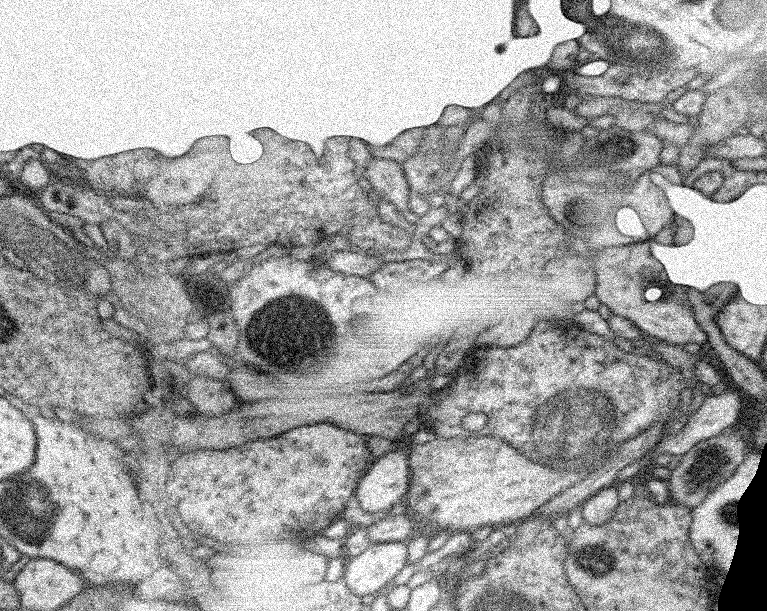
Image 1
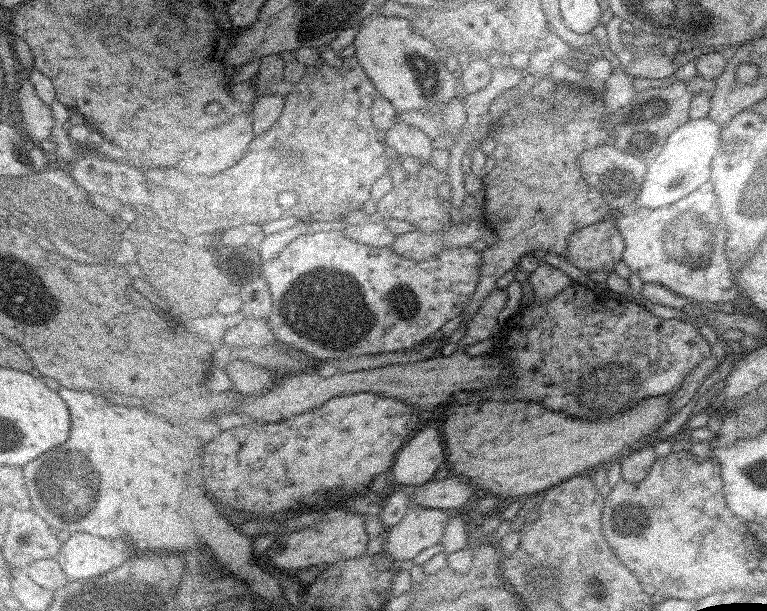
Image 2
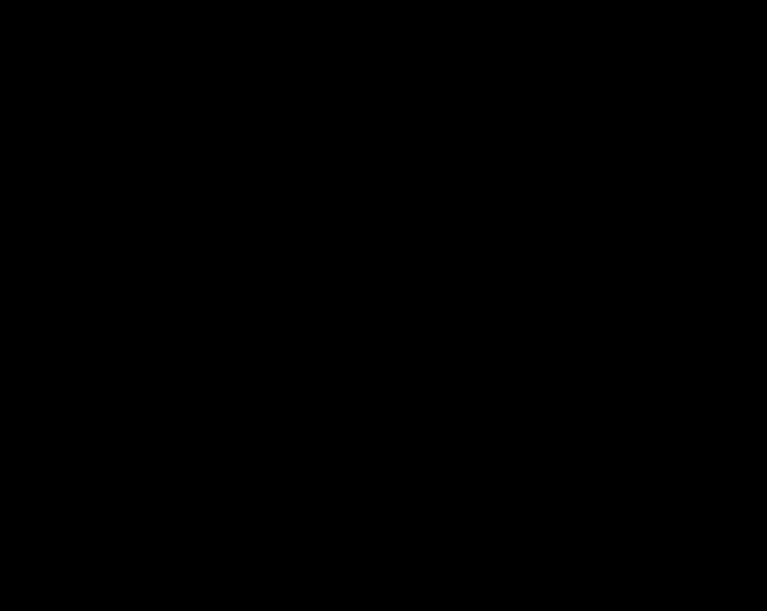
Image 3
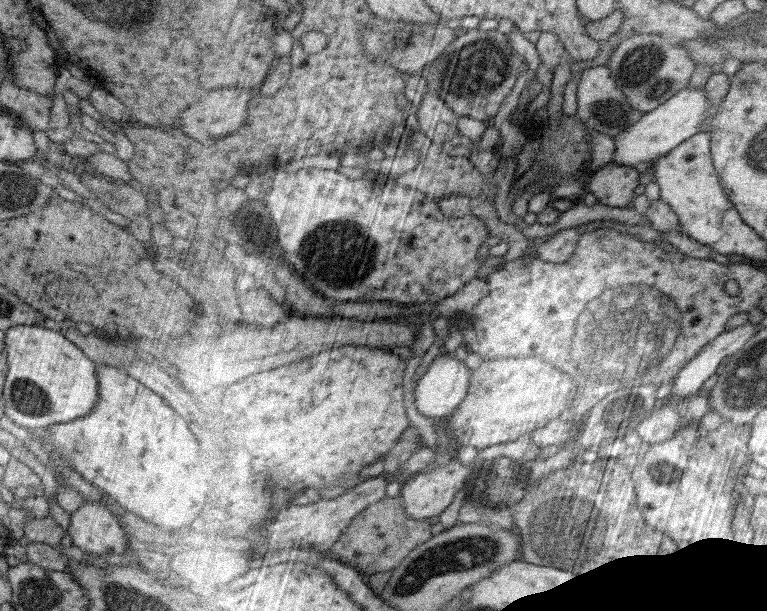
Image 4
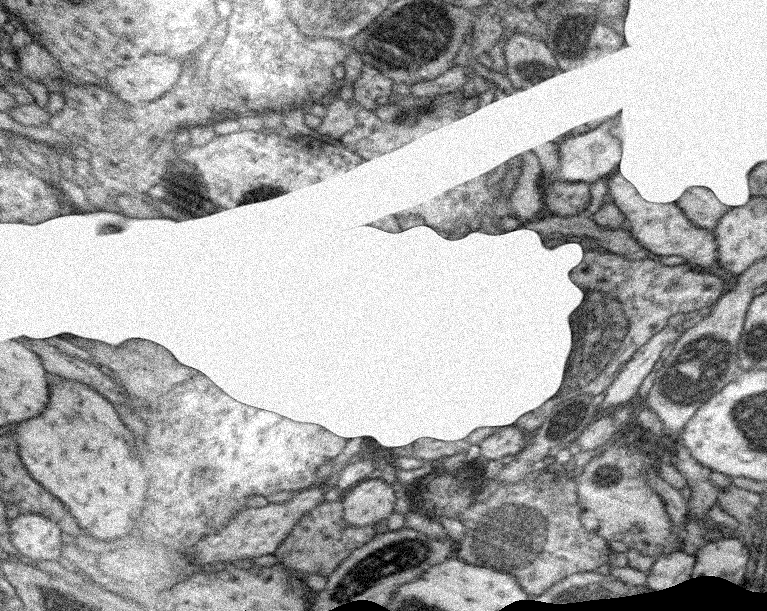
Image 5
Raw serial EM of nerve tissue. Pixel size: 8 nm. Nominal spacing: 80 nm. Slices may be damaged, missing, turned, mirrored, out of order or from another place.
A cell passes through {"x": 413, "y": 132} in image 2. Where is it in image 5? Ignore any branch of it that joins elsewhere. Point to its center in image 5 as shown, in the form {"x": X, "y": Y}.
{"x": 373, "y": 91}

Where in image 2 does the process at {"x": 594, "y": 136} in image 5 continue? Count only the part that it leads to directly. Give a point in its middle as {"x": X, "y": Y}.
{"x": 688, "y": 160}

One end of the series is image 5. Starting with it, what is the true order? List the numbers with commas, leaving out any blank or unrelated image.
5, 4, 1, 2

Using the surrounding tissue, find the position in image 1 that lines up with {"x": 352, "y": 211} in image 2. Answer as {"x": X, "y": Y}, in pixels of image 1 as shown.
{"x": 321, "y": 241}

